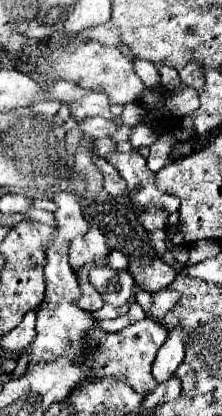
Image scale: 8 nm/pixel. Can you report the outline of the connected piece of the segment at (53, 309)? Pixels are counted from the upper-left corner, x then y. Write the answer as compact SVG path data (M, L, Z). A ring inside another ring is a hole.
M56 192L52 196L52 202L58 206L54 212L56 218L56 236L46 244L46 268L44 268L44 280L46 280L46 294L42 300L42 306L38 308L36 318L36 338L30 344L30 358L58 358L58 354L74 354L78 362L82 362L82 370L90 370L86 374L84 382L92 382L104 376L124 376L124 382L130 384L134 390L140 390L140 394L150 394L156 388L156 380L150 374L152 362L156 358L158 348L166 342L168 332L160 324L144 318L130 328L118 332L118 334L98 334L98 330L90 330L90 322L94 322L92 314L86 310L80 310L74 306L74 300L80 294L76 276L68 264L68 244L70 238L76 238L78 234L84 234L90 226L82 216L82 208L78 204L78 198L68 192Z

